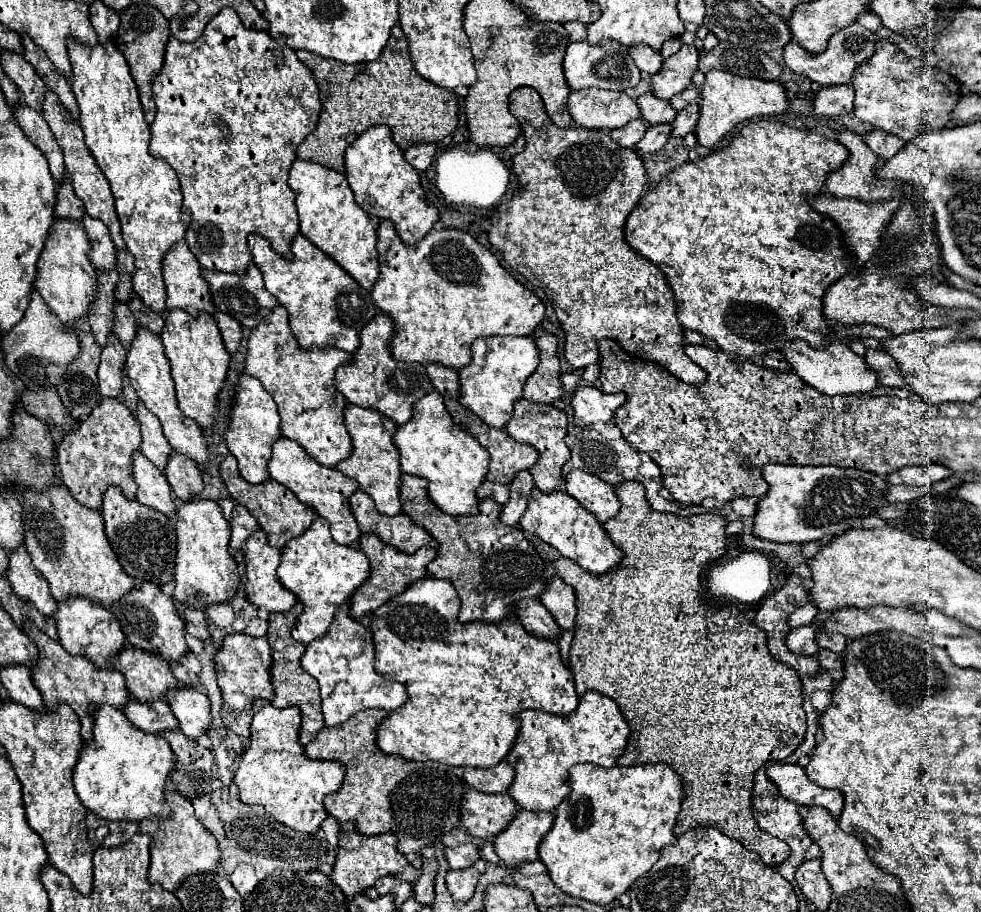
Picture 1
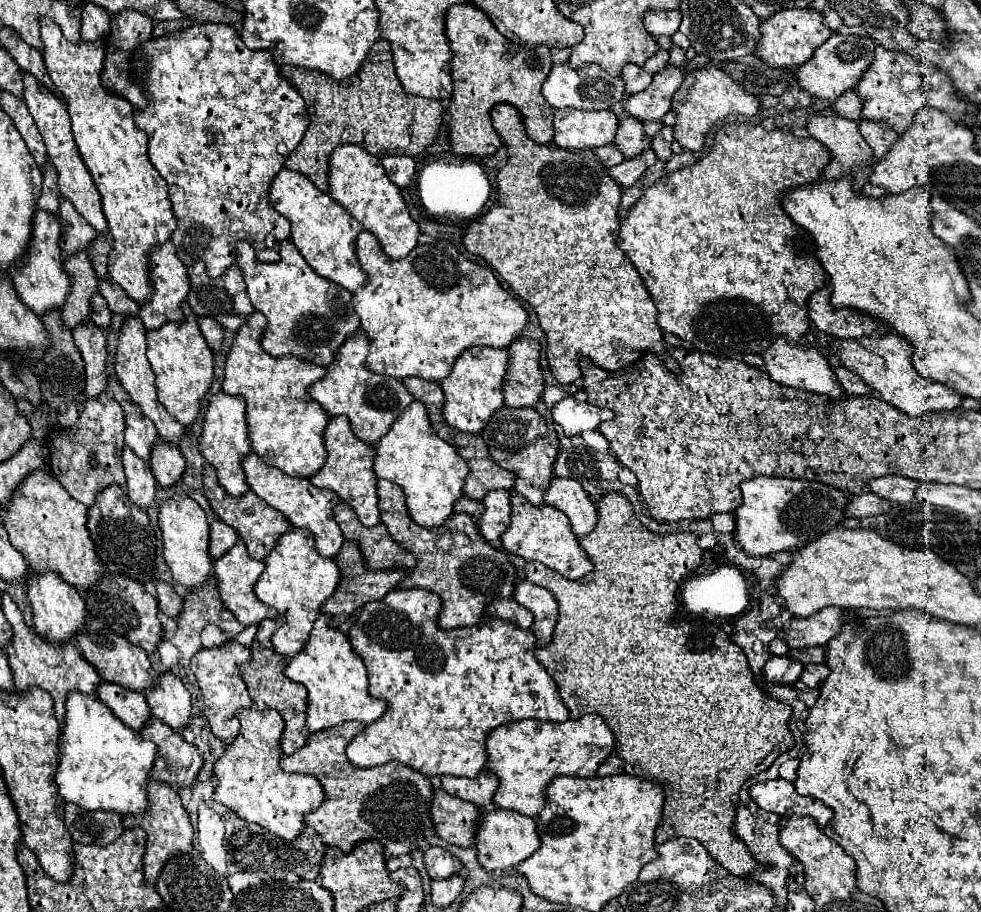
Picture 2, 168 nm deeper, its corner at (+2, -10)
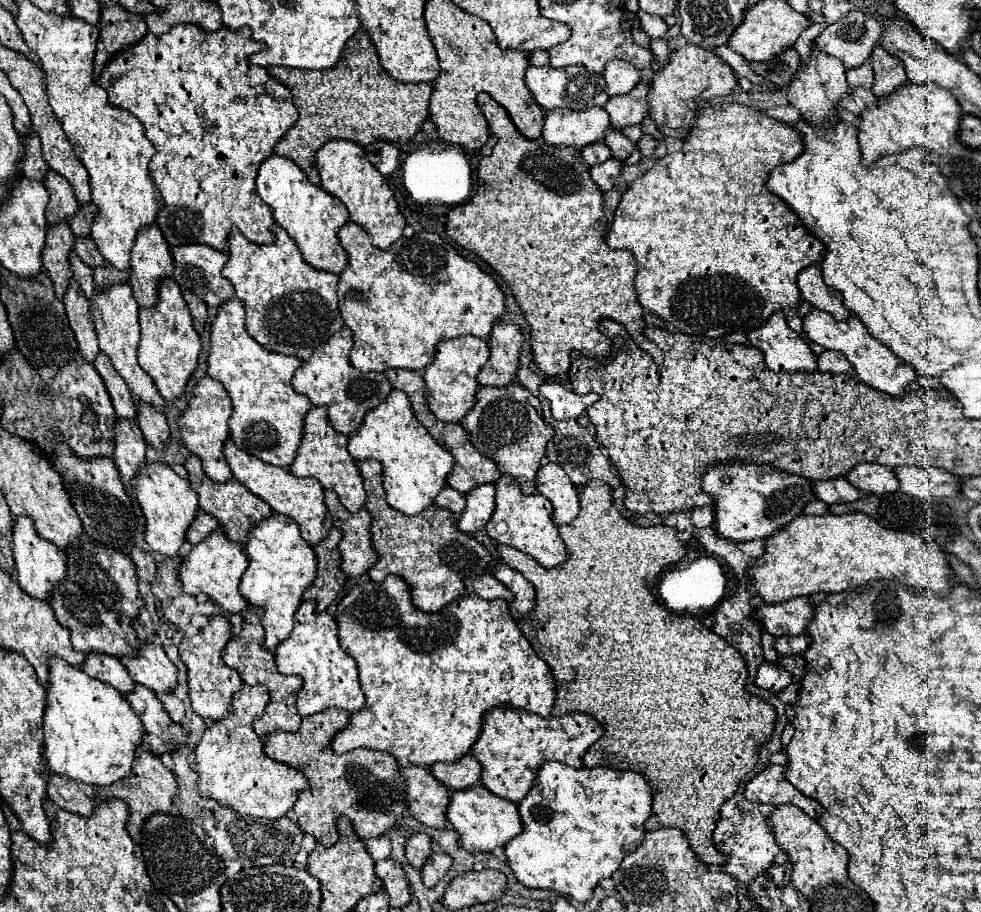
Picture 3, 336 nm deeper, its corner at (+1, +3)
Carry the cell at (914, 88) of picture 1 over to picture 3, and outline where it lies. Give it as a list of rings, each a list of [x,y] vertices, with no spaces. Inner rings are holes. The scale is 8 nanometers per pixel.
[[[881,46],[873,48],[871,66],[873,66],[873,72],[875,72],[875,84],[873,84],[871,90],[873,90],[875,96],[883,98],[883,96],[891,94],[893,90],[897,90],[899,86],[903,86],[907,82],[903,64],[899,64],[899,60],[895,60]]]

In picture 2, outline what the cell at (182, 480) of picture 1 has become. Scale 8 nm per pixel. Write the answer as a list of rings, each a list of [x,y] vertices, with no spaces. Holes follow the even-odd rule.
[[[158,439],[152,447],[150,467],[152,467],[152,473],[158,481],[158,485],[168,489],[182,479],[182,475],[186,471],[186,459],[178,447]]]

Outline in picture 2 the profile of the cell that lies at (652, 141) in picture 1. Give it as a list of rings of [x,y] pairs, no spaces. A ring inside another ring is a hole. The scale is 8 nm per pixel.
[[[652,149],[642,151],[638,157],[632,159],[624,159],[620,165],[614,165],[608,169],[608,173],[624,187],[632,187],[636,183],[636,179],[648,169],[652,167],[656,161],[656,153]]]

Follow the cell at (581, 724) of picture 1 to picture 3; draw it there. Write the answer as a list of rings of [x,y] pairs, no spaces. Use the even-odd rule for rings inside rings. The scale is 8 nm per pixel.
[[[499,706],[483,714],[481,734],[477,742],[471,746],[471,754],[479,760],[483,768],[481,784],[489,792],[505,800],[517,802],[529,792],[535,780],[535,772],[543,762],[555,760],[579,768],[585,750],[599,738],[601,738],[601,724],[581,712],[565,714],[561,718],[541,718],[527,710]]]

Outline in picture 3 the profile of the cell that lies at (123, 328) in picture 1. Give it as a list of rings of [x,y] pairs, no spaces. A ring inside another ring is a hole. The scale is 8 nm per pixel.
[[[69,252],[69,264],[71,264],[71,270],[73,270],[73,278],[79,282],[81,290],[83,290],[85,296],[89,298],[89,296],[93,294],[93,290],[95,290],[93,270],[91,270],[87,264],[83,264],[75,252]]]

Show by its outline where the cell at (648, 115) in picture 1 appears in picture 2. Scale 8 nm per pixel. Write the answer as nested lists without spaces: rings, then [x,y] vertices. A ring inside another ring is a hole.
[[[626,117],[620,121],[618,133],[614,143],[622,149],[622,153],[628,157],[636,157],[644,149],[652,147],[652,139],[644,133],[644,123],[636,117]]]

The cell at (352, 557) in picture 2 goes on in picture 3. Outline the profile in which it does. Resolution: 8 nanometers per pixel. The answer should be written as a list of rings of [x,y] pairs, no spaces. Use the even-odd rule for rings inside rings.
[[[331,528],[331,532],[317,546],[313,546],[313,552],[317,556],[317,578],[303,592],[303,600],[315,600],[321,612],[337,598],[345,584],[343,572],[339,572],[339,536],[341,532],[337,528]]]

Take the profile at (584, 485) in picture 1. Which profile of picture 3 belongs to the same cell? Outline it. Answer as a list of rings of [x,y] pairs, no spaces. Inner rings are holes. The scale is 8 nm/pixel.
[[[545,462],[535,478],[535,488],[553,504],[553,524],[569,524],[579,514],[579,492],[557,464]]]

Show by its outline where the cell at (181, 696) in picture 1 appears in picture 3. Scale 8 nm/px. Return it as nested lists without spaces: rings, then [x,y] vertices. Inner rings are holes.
[[[155,642],[141,644],[137,656],[133,658],[121,656],[121,664],[127,668],[129,676],[135,682],[151,688],[153,692],[169,692],[171,688],[175,688],[175,664],[167,660],[167,654]]]

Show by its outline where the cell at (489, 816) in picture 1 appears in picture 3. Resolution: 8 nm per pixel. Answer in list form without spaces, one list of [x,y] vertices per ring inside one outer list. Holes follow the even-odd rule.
[[[403,766],[399,772],[405,778],[405,802],[415,820],[431,828],[447,828],[443,808],[447,806],[449,790],[431,776],[427,768]]]

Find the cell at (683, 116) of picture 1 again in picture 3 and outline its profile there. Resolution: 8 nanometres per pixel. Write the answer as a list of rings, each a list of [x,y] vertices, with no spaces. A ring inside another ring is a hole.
[[[645,134],[635,142],[635,148],[641,152],[643,158],[645,158],[645,156],[651,156],[653,150],[655,150],[655,146],[657,146],[657,140],[653,140],[651,136],[645,136]]]

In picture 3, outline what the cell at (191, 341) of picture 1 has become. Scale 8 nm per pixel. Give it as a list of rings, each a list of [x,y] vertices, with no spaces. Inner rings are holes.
[[[163,278],[159,282],[155,306],[139,308],[139,328],[141,328],[141,338],[137,346],[139,366],[153,378],[159,394],[165,400],[179,398],[187,386],[189,376],[197,366],[201,340],[199,334],[193,330],[191,314],[187,312],[183,294],[173,278]]]

